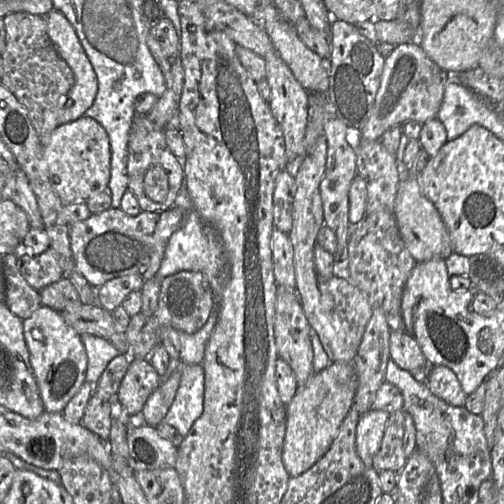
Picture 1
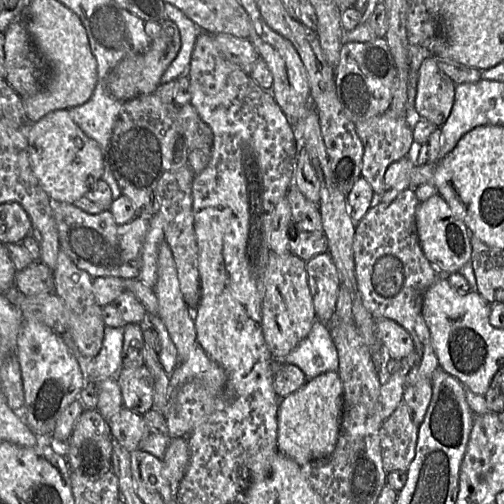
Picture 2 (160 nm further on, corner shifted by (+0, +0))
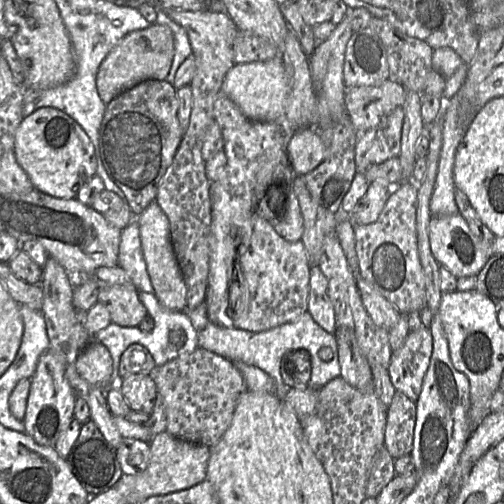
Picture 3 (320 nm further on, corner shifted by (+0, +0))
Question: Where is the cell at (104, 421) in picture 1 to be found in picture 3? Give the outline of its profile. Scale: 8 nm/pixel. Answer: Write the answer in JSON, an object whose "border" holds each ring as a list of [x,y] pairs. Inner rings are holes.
{"border":[[[91,419],[82,424],[67,460],[90,496],[107,491],[123,475],[116,448],[105,439]]]}

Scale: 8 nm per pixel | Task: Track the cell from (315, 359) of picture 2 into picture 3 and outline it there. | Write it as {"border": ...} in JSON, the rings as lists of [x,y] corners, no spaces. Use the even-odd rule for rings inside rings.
{"border":[[[308,311],[304,312],[294,322],[258,333],[235,327],[222,327],[209,322],[204,329],[198,331],[197,345],[200,348],[228,359],[232,363],[242,362],[256,366],[266,372],[275,381],[275,394],[282,400],[291,389],[291,387],[284,383],[280,373],[281,359],[288,351],[304,349],[308,352],[312,367],[308,386],[313,389],[320,389],[341,374],[334,334],[321,328],[313,320]],[[323,348],[330,348],[332,350],[333,357],[331,360],[324,361],[320,358],[319,353]]]}

